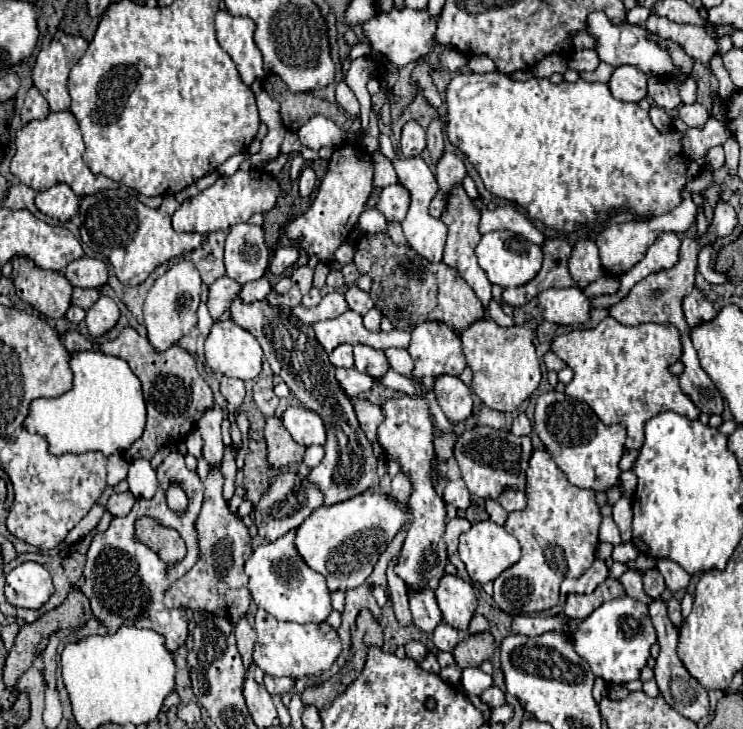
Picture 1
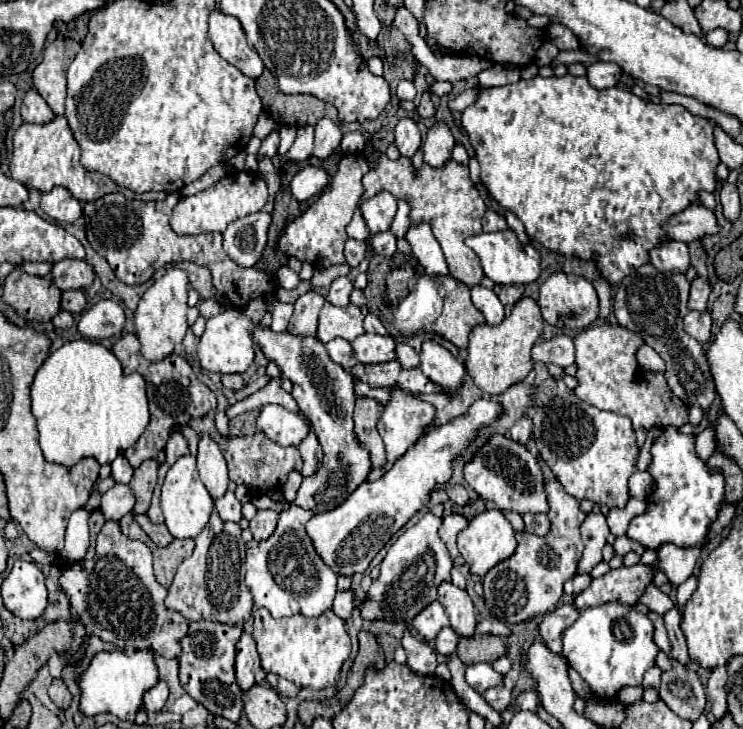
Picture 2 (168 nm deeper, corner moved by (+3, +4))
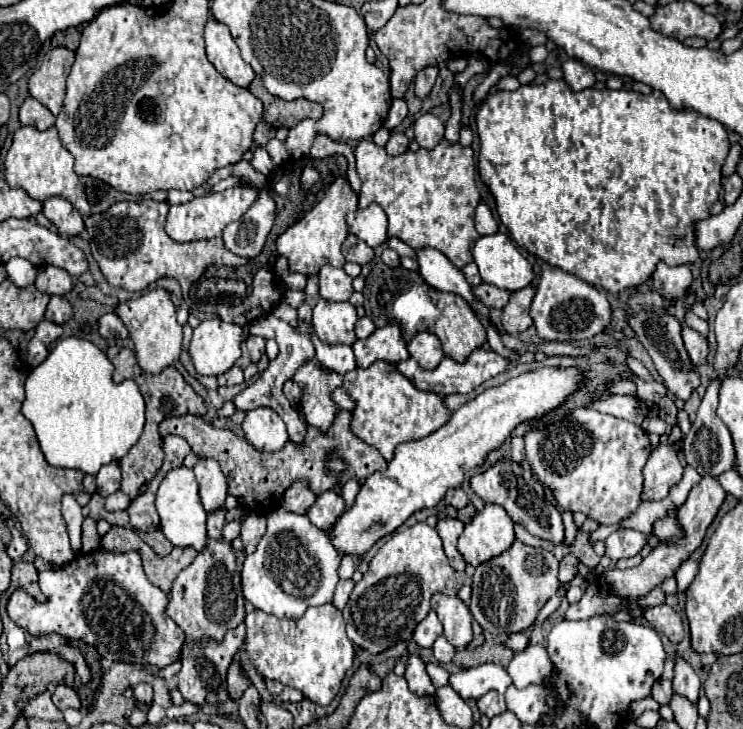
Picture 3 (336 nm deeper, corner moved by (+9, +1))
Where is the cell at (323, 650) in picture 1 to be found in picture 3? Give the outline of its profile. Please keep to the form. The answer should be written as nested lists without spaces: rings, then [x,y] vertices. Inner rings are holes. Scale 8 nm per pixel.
[[[331,602],[309,608],[301,620],[279,620],[273,614],[253,610],[245,618],[247,638],[245,652],[255,670],[265,680],[277,680],[305,694],[315,704],[327,706],[339,694],[347,670],[353,666],[355,646],[345,634],[345,620],[341,610]]]

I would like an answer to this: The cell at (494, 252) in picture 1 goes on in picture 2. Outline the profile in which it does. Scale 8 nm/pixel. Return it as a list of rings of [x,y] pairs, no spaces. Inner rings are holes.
[[[507,229],[507,231],[497,231],[497,233],[481,233],[473,235],[467,239],[467,245],[477,253],[481,259],[485,275],[499,283],[499,285],[513,285],[513,283],[531,283],[539,277],[539,251],[531,243],[521,243],[517,233]]]

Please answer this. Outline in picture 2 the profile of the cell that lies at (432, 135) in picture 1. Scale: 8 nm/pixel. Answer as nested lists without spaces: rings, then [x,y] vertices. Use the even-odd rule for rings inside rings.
[[[429,91],[423,93],[421,103],[419,103],[419,107],[417,107],[417,113],[419,113],[423,119],[433,119],[433,117],[435,117],[435,107],[433,107],[433,103],[431,103]]]

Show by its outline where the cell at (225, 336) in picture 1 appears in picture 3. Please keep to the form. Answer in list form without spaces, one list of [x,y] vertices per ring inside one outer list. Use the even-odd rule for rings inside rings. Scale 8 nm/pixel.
[[[219,318],[203,320],[193,330],[189,354],[195,370],[205,376],[219,376],[227,372],[241,356],[241,340],[249,336],[245,326],[233,326]]]

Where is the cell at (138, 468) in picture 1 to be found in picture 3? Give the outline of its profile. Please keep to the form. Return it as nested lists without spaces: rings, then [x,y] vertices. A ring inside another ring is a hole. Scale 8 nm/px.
[[[111,462],[109,466],[103,466],[99,470],[99,474],[95,476],[95,482],[97,482],[97,492],[101,496],[109,496],[113,492],[119,490],[121,486],[121,468],[117,462]]]

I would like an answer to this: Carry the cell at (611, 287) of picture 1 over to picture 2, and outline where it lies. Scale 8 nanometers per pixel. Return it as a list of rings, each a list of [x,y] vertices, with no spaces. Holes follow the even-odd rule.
[[[497,285],[495,293],[503,305],[515,305],[523,297],[523,285]]]

